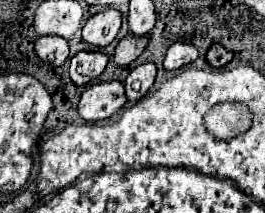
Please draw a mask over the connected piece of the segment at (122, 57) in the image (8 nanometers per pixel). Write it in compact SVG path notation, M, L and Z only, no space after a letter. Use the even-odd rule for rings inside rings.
M127 33L119 43L117 43L117 49L115 49L115 55L113 55L113 61L117 65L129 65L133 63L141 53L143 49L147 47L149 43L149 35L133 35L133 33Z

